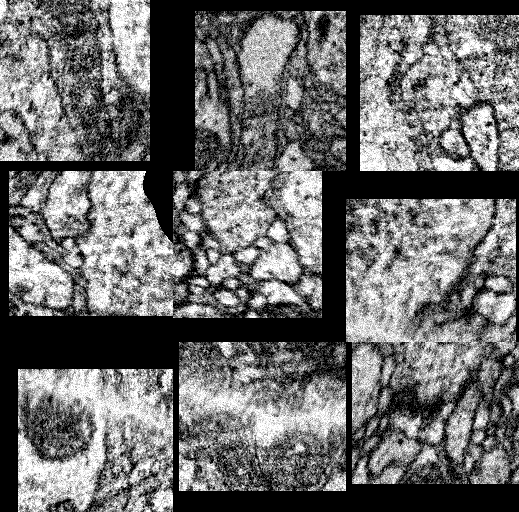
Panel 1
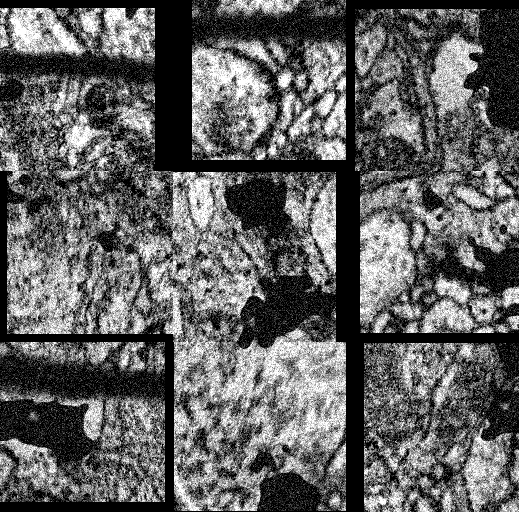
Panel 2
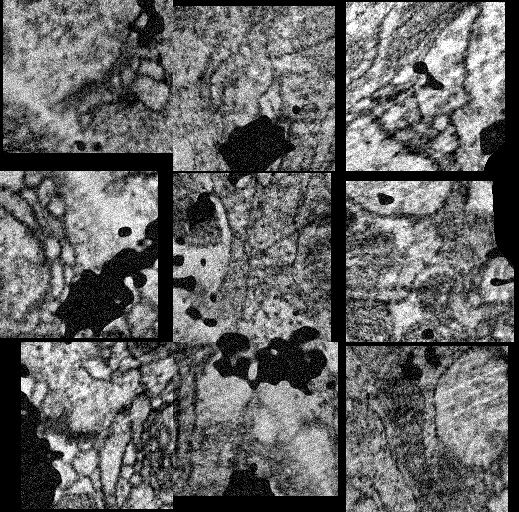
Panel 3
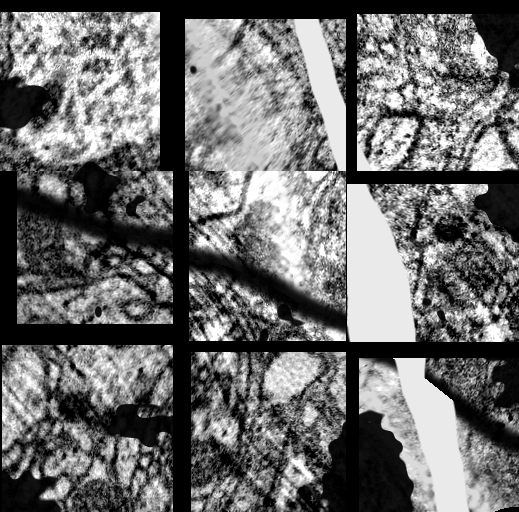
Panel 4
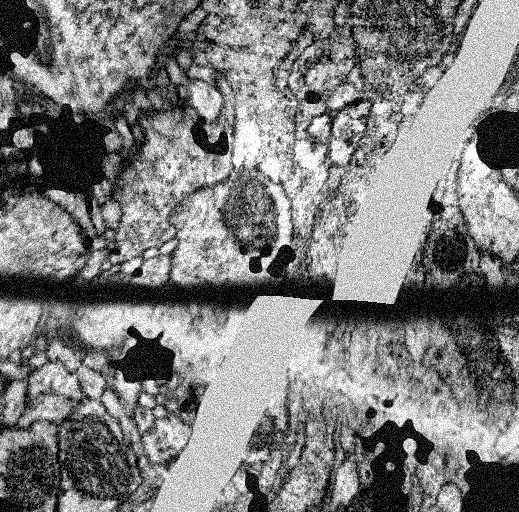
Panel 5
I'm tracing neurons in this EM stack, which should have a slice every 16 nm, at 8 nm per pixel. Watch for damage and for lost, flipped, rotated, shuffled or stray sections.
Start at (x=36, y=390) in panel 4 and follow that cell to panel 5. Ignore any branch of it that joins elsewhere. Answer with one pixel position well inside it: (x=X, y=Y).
(x=6, y=316)

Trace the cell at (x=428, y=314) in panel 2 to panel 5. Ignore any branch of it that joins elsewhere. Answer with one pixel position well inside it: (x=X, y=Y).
(x=55, y=378)

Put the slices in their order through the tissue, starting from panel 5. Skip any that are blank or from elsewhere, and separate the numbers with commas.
5, 2, 3, 1, 4

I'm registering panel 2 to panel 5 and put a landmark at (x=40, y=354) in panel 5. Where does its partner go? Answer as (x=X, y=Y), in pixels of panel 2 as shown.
(x=430, y=292)

